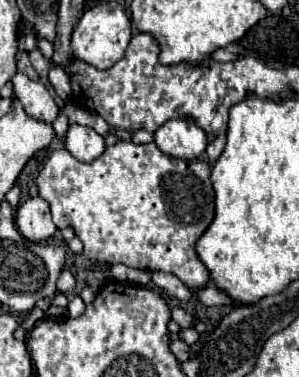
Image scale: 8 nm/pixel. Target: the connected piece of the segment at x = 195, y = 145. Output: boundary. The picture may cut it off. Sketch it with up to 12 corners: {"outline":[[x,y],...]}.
{"outline":[[188,118],[168,120],[154,134],[164,154],[198,158],[206,132]]}

